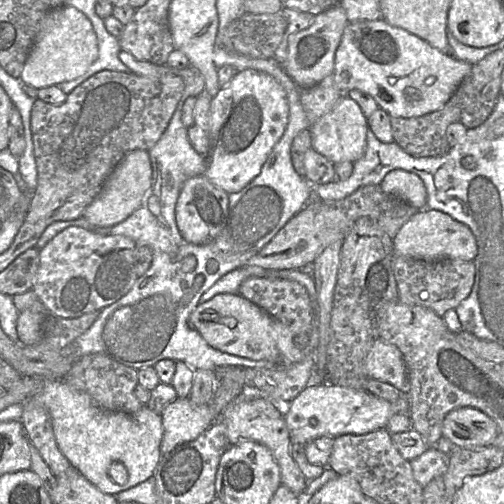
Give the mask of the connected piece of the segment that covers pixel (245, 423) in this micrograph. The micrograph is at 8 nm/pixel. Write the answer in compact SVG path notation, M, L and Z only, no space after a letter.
M241 393L228 404L219 420L226 427L226 435L230 446L247 441L266 446L280 468L281 484L288 487L293 493L302 495L307 480L290 453L290 436L284 419L284 410L281 410L280 407L267 399L244 397Z

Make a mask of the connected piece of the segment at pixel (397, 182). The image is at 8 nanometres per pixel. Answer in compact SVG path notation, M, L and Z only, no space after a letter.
M403 169L392 170L384 177L380 188L385 193L404 200L417 210L426 208L427 191L425 185L412 172Z

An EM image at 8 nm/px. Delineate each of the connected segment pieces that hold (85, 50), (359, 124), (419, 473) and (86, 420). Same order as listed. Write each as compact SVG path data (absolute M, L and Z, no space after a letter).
M64 4L49 11L41 20L20 79L37 90L58 85L82 76L97 57L98 41L91 21L77 8Z
M342 95L332 110L309 128L312 148L333 164L344 161L354 163L365 153L367 129L367 118L360 106L348 96Z
M428 447L422 455L410 461L413 476L423 488L433 479L443 477L447 472L449 463L449 457L436 447Z
M64 380L47 381L40 393L50 414L59 449L70 465L101 492L115 496L154 475L161 458L160 445L164 432L159 414L147 406L132 414L103 409L87 393L69 386Z

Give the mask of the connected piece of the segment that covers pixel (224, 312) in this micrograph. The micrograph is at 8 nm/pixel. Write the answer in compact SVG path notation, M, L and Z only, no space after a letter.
M218 294L204 303L199 303L191 313L189 322L214 349L251 360L282 364L273 319L239 294Z

